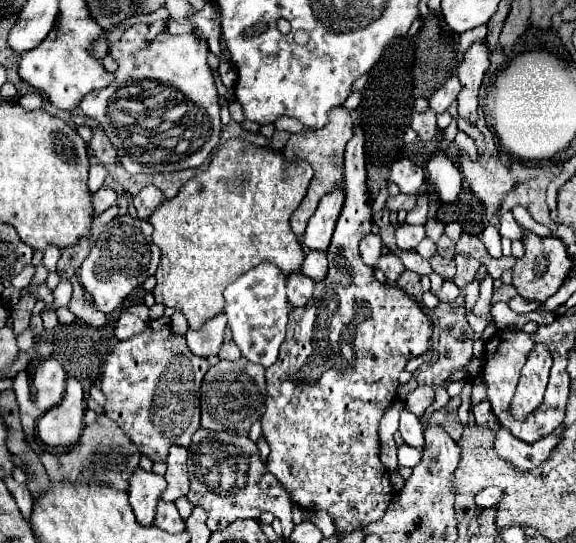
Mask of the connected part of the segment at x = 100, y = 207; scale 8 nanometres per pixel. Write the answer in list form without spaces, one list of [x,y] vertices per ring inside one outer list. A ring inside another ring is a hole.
[[[99,189],[97,193],[93,193],[93,215],[103,213],[107,207],[111,207],[117,201],[117,193],[113,189]]]

